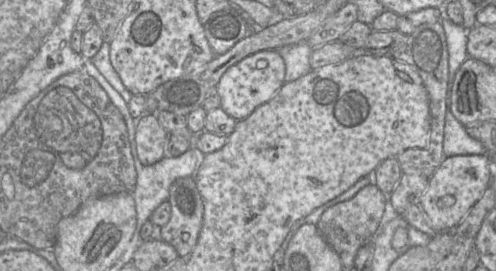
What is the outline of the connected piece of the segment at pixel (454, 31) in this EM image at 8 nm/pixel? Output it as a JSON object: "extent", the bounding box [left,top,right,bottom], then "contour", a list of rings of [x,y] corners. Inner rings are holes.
{"extent":[441,16,467,109],"contour":[[[443,16],[441,19],[445,31],[448,54],[449,54],[449,81],[446,96],[446,109],[449,95],[452,95],[452,86],[456,72],[467,59],[467,29]]]}

